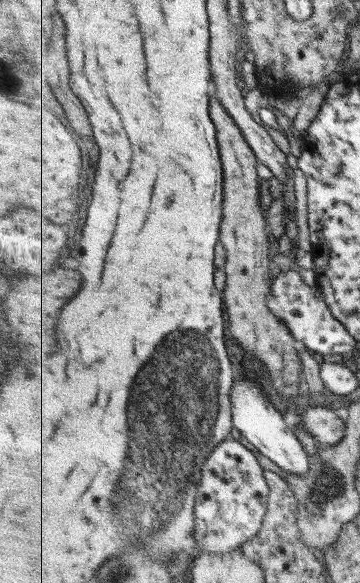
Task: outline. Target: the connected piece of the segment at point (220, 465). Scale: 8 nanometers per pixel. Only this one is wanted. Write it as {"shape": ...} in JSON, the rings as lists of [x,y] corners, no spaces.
{"shape":[[[228,438],[210,454],[202,469],[202,484],[196,501],[197,550],[210,553],[235,551],[263,526],[270,507],[270,486],[255,452],[235,438]]]}

